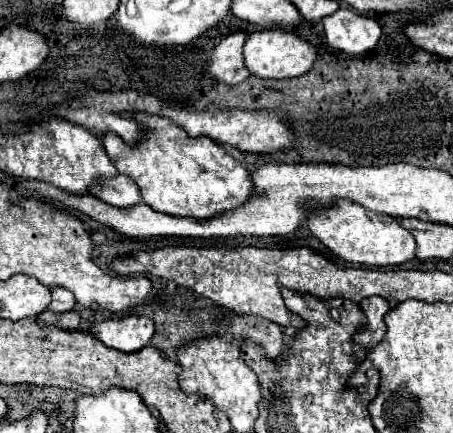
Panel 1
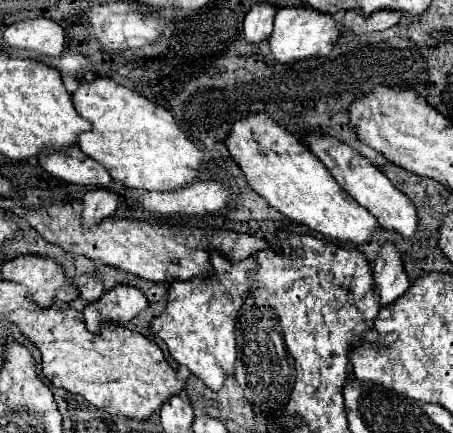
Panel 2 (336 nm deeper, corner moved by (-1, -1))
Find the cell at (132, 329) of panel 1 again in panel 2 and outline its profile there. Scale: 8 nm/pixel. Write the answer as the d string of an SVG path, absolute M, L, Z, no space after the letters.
M117 285L115 289L105 293L99 301L87 303L87 307L83 309L85 325L91 333L99 333L103 323L127 325L147 307L149 303L139 289Z

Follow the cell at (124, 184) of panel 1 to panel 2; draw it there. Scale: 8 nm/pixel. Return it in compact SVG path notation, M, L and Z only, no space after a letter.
M79 147L65 149L65 153L47 153L47 157L39 157L39 165L53 177L75 185L101 189L109 189L113 185L113 177L109 175L109 171L87 157Z

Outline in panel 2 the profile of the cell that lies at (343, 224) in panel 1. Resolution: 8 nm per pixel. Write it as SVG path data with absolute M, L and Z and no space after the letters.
M267 115L237 121L227 137L227 149L245 173L253 191L257 191L287 219L307 225L337 243L349 241L353 245L361 245L379 231L375 217L371 217L371 213L367 213L361 205L355 205L355 199L339 187L325 165Z

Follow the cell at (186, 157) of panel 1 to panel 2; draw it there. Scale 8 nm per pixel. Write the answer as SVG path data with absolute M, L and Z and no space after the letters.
M101 77L79 85L73 95L73 105L77 113L93 125L89 133L79 135L79 149L105 165L115 181L143 191L175 191L197 179L203 155L177 127L175 117L161 105Z

